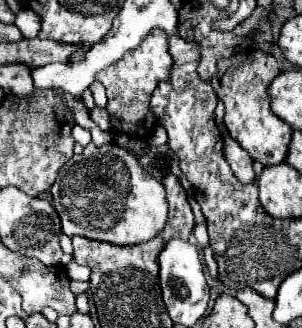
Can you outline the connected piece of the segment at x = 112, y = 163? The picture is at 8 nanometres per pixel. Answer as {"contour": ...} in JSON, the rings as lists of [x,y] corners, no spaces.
{"contour":[[[90,142],[80,156],[72,156],[60,168],[50,192],[66,236],[78,234],[118,246],[132,246],[158,236],[168,220],[168,202],[162,182],[150,176],[138,160],[118,144],[94,146]]]}

